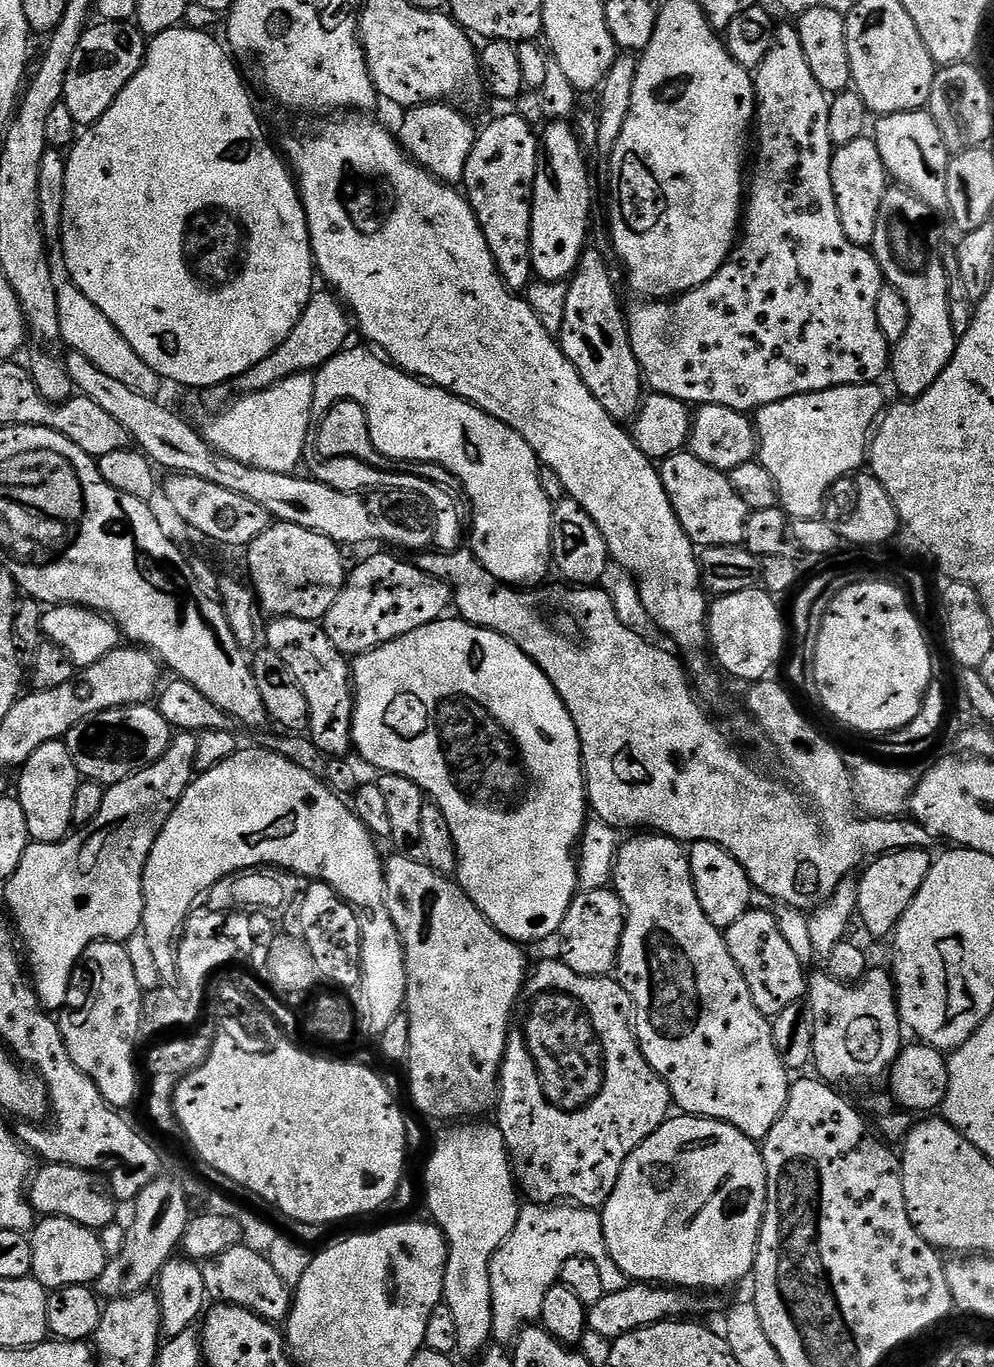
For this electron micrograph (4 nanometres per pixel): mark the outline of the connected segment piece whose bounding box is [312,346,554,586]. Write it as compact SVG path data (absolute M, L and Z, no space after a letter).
M345 347L344 351L330 358L315 373L313 413L317 417L324 416L330 410L330 406L334 406L340 400L353 400L361 404L366 410L372 441L378 451L396 460L430 460L434 464L441 464L462 482L466 494L470 494L472 499L470 551L474 553L478 563L486 566L486 570L490 570L494 578L509 586L532 586L528 584L536 584L539 580L546 579L548 568L550 572L553 567L554 504L546 498L546 490L542 490L542 465L536 459L534 450L526 442L526 438L522 438L522 434L506 426L506 422L498 422L498 418L486 414L461 396L455 396L437 384L429 384L411 376L409 372L402 371L371 347L352 347Z

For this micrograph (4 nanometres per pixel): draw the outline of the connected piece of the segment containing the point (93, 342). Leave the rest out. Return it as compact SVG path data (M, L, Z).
M60 282L57 283L56 288L60 323L59 339L68 343L67 347L71 351L86 354L86 358L90 358L90 362L94 362L98 370L110 374L110 378L115 378L117 382L130 386L130 390L159 397L162 377L154 370L150 370L150 366L146 366L146 362L142 362L138 354L134 354L134 346L130 346L126 338L122 338L114 322L110 322L110 318L106 318L106 314L102 314L102 310L98 310L98 306L94 306L94 302L90 302L90 298L86 298L86 294L78 290L78 286L74 286L71 282Z

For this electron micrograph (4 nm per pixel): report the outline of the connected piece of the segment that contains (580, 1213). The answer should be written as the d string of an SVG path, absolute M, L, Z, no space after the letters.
M528 1202L521 1207L520 1217L510 1238L496 1251L490 1262L490 1290L494 1310L492 1335L497 1345L515 1345L525 1327L539 1321L546 1294L559 1281L562 1266L566 1266L566 1262L575 1256L588 1256L597 1264L602 1273L605 1293L628 1287L628 1275L618 1270L614 1258L610 1258L610 1250L606 1250L599 1211L539 1202Z

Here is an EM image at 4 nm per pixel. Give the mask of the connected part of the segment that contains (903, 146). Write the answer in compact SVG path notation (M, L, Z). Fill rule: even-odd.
M921 110L882 116L875 121L874 132L875 128L874 139L878 146L878 154L882 154L882 162L889 177L897 185L922 198L922 202L926 202L926 206L933 210L947 209L946 174L950 153L942 138L942 130L938 130L930 113Z

